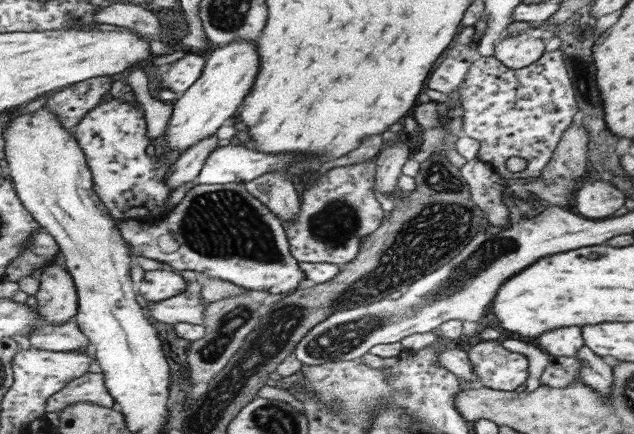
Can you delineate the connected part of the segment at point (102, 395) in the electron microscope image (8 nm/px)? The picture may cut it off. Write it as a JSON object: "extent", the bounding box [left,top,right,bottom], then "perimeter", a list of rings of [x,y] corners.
{"extent":[44,372,117,413],"perimeter":[[[88,372],[66,385],[65,389],[48,397],[44,409],[46,413],[60,413],[74,403],[92,403],[100,407],[117,408],[116,400],[106,388],[105,376],[102,372]]]}

